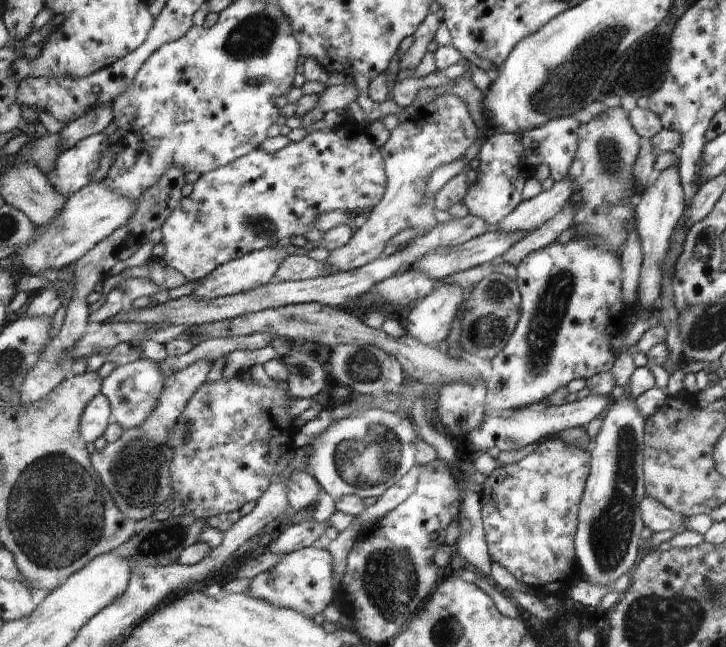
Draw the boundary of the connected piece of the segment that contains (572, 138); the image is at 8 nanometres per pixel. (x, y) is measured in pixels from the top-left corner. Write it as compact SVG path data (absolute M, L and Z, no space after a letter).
M568 116L564 118L558 118L548 122L548 125L537 129L527 130L526 133L522 133L522 146L526 150L526 138L542 138L542 146L540 146L540 158L544 158L550 168L550 178L554 182L560 182L569 176L570 164L576 156L576 148L578 148L578 128L580 128L580 122L574 118L574 116Z

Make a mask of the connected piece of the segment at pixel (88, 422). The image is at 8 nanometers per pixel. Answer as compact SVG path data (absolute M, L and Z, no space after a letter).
M101 392L86 406L80 421L80 438L85 443L92 444L103 436L109 420L111 419L111 408L108 399Z

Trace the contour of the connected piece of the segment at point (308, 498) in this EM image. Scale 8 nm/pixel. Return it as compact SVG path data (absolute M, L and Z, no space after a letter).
M296 470L286 480L286 496L288 496L289 508L294 512L306 510L310 506L316 506L317 496L320 492L320 485L308 470Z

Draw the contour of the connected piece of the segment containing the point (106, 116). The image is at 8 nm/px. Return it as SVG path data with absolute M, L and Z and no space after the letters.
M100 104L80 116L76 120L69 122L59 132L62 134L62 152L69 148L74 148L80 140L88 138L92 134L100 134L112 122L112 105Z

